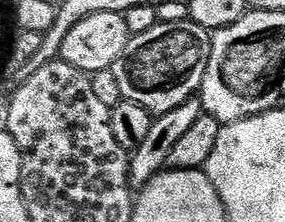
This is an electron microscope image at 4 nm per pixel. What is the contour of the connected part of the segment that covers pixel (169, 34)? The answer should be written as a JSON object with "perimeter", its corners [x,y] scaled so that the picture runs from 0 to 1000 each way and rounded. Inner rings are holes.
{"perimeter":[[[663,86],[579,95],[540,113],[533,140],[467,153],[396,302],[428,450],[491,464],[530,518],[604,500],[684,432],[705,405],[737,261],[740,135]]]}

